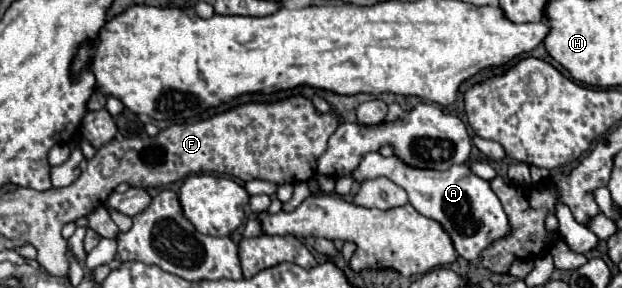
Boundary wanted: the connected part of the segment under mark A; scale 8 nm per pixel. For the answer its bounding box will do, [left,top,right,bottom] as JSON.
[353,152,511,264]

